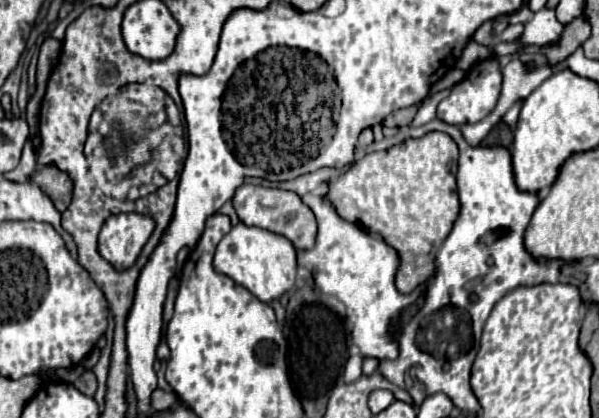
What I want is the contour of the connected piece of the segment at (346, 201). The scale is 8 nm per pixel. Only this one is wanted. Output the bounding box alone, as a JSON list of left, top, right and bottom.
[326,131,458,293]

